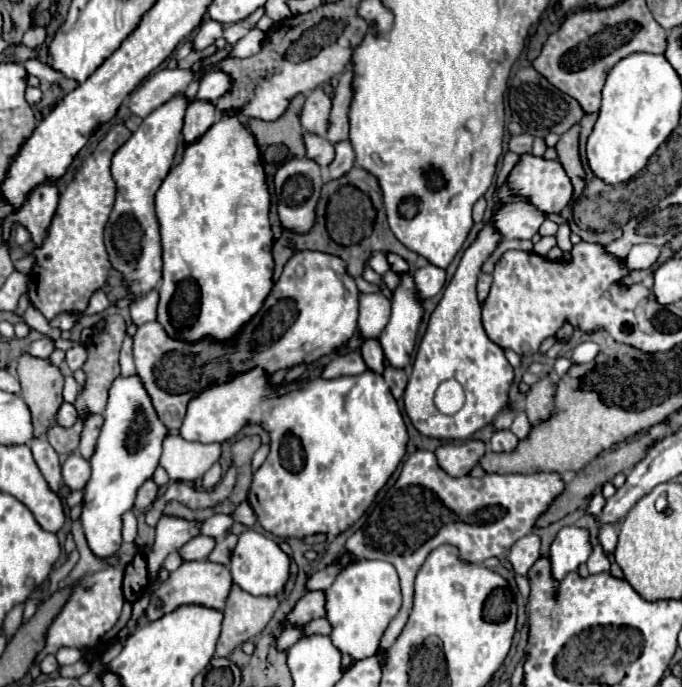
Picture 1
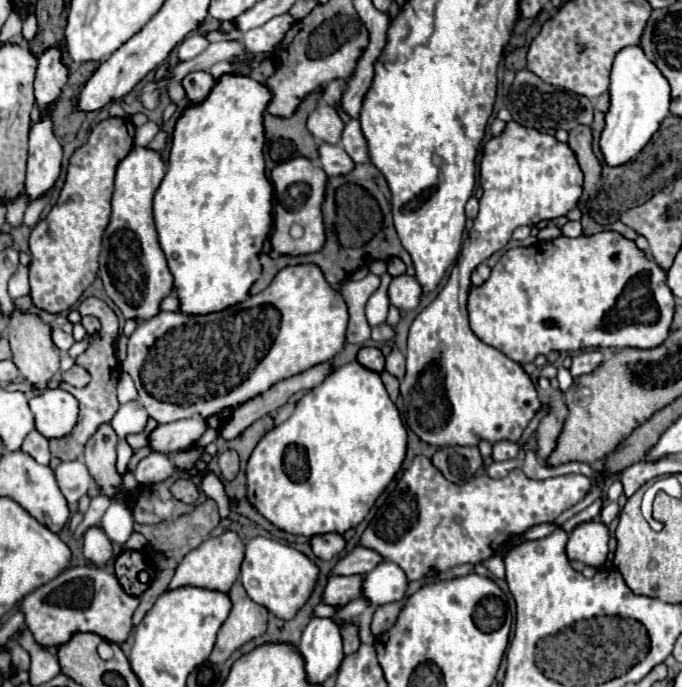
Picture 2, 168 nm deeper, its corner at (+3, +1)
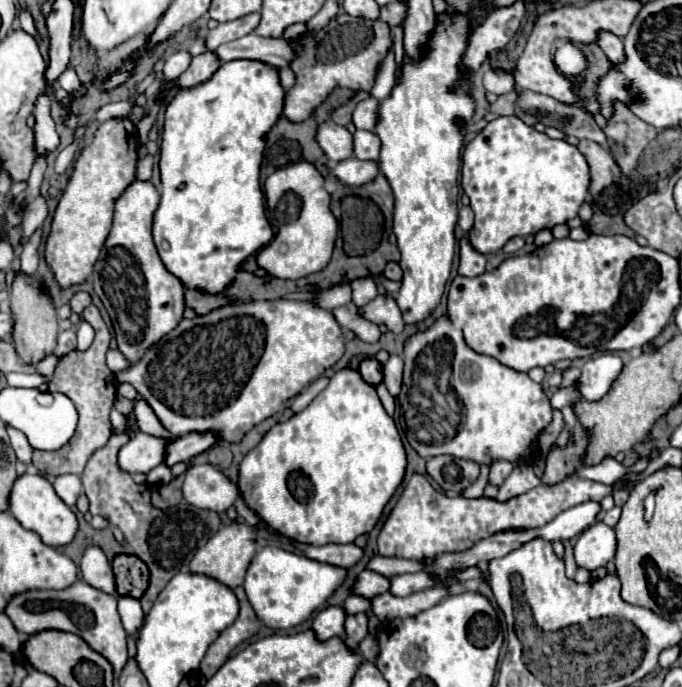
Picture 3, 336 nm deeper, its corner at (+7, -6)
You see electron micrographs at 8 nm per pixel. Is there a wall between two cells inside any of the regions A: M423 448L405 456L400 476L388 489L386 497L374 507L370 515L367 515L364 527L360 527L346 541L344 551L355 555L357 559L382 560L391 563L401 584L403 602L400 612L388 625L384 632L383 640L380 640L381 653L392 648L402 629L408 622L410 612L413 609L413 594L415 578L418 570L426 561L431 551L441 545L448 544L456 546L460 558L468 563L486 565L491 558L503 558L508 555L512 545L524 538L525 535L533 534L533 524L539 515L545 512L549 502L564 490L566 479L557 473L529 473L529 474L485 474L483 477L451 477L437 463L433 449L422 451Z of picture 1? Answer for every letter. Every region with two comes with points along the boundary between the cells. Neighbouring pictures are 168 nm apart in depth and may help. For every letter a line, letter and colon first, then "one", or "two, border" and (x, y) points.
A: one

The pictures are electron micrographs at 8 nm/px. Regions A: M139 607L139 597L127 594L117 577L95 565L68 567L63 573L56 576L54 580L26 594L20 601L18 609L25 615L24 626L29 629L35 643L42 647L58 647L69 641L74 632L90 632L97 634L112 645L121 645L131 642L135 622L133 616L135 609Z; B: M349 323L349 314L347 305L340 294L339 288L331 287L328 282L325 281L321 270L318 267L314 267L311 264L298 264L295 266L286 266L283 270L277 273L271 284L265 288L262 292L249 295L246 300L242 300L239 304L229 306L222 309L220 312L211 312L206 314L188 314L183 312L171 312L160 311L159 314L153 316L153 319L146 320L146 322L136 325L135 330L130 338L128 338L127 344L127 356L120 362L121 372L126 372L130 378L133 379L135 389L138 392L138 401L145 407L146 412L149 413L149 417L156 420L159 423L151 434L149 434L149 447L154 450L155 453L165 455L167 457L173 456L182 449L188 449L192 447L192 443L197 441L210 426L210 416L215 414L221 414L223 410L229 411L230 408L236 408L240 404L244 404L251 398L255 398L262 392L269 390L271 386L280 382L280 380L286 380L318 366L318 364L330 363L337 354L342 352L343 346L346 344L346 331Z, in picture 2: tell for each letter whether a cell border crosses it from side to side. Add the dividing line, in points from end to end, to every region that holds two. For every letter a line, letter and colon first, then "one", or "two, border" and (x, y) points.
A: one
B: two, border (207, 421), (202, 416), (196, 416), (159, 424)

